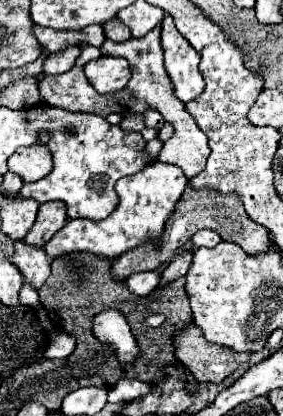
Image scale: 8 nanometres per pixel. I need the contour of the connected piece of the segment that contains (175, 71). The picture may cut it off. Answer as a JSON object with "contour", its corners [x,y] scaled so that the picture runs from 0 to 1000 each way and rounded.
{"contour":[[[604,38],[576,43],[569,111],[583,125],[583,168],[618,207],[618,231],[640,245],[668,245],[703,231],[724,212],[717,183],[703,173],[703,125],[633,82]]]}

